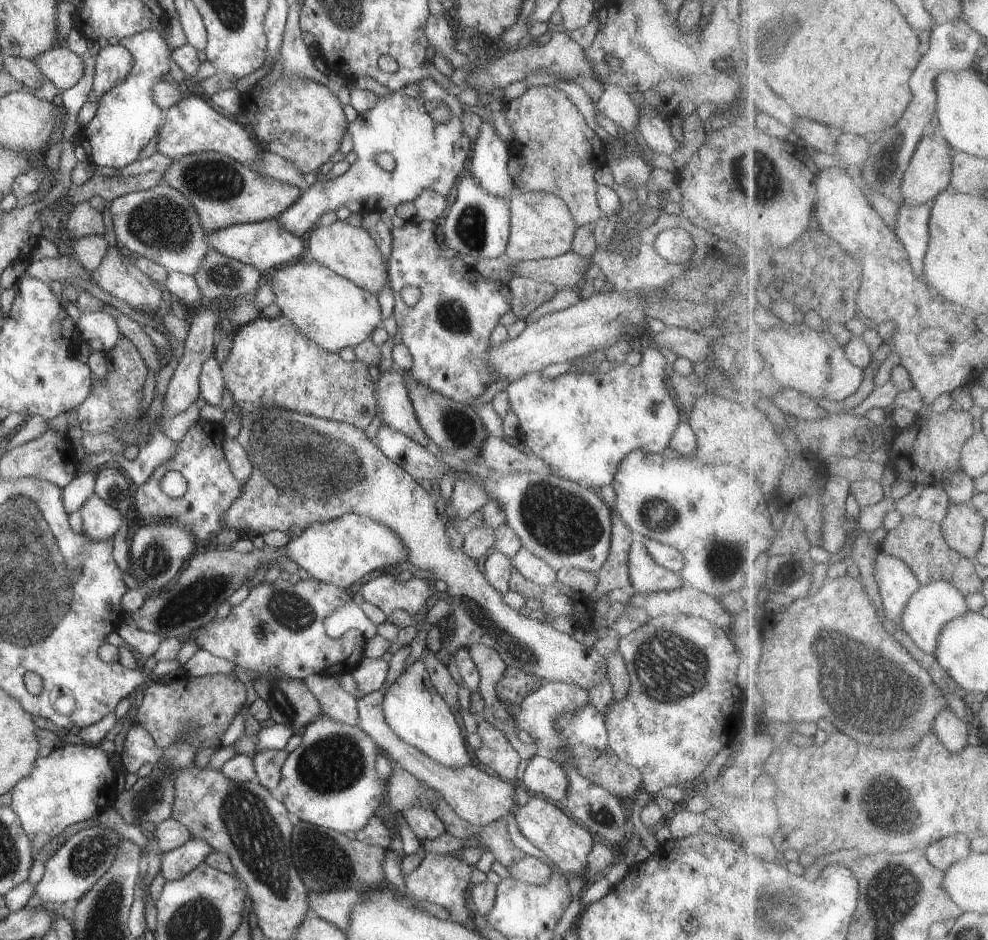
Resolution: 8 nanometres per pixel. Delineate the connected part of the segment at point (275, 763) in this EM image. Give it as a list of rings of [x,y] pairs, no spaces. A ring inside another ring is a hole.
[[[282,750],[258,751],[253,757],[256,781],[265,789],[272,790],[281,779],[281,768],[288,753]]]

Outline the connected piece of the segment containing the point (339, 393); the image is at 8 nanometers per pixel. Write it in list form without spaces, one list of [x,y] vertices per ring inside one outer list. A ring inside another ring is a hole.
[[[284,315],[269,319],[255,318],[252,322],[239,326],[233,334],[228,356],[221,362],[225,378],[225,388],[230,390],[234,404],[240,408],[242,416],[256,413],[257,407],[267,406],[292,411],[332,421],[350,423],[363,431],[379,415],[375,395],[375,382],[368,367],[363,362],[344,361],[338,353],[331,353],[306,338],[297,326]]]

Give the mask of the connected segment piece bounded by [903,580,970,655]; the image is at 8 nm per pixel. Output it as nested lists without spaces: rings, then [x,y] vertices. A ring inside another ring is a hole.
[[[938,580],[922,588],[910,599],[906,607],[903,627],[912,640],[916,641],[928,654],[936,654],[940,649],[941,632],[955,618],[970,612],[966,595],[950,580]]]

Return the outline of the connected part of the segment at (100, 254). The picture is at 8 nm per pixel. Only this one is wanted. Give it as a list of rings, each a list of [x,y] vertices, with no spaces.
[[[86,235],[69,239],[66,247],[84,265],[88,272],[92,272],[100,266],[110,245],[103,236]]]

